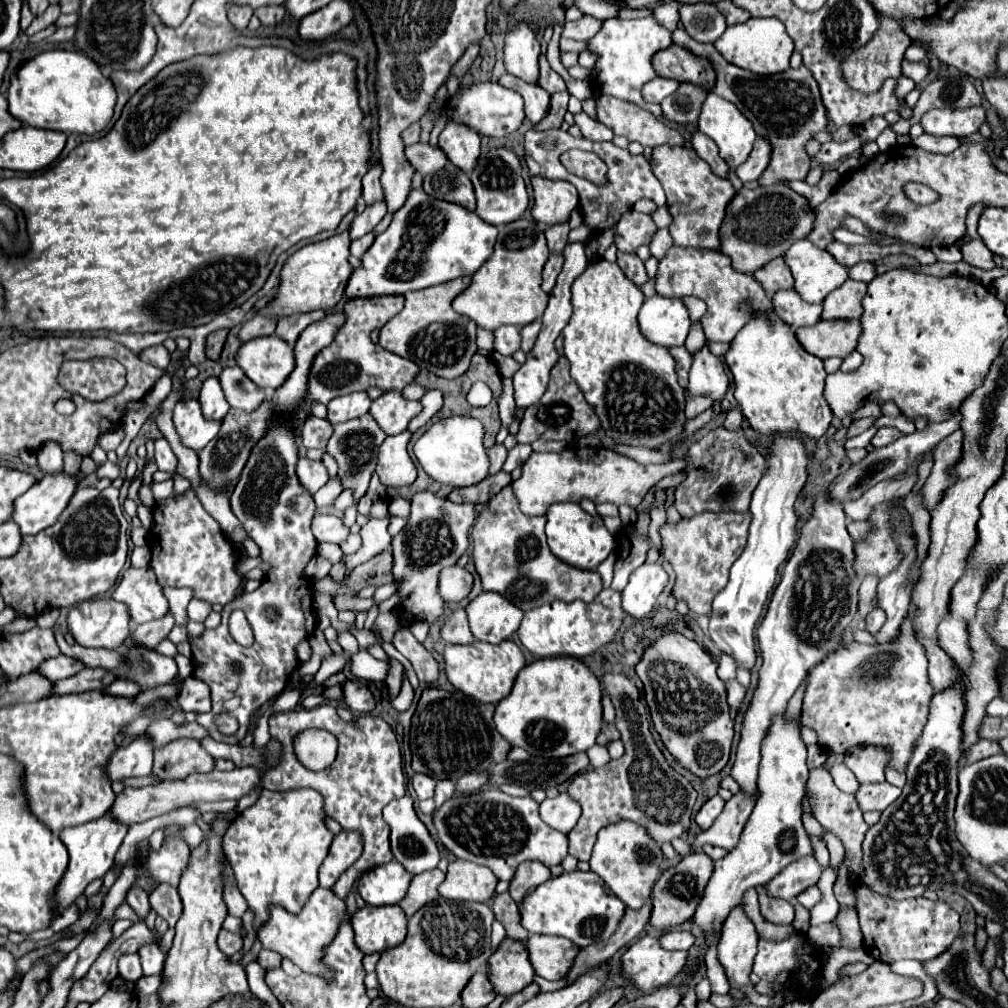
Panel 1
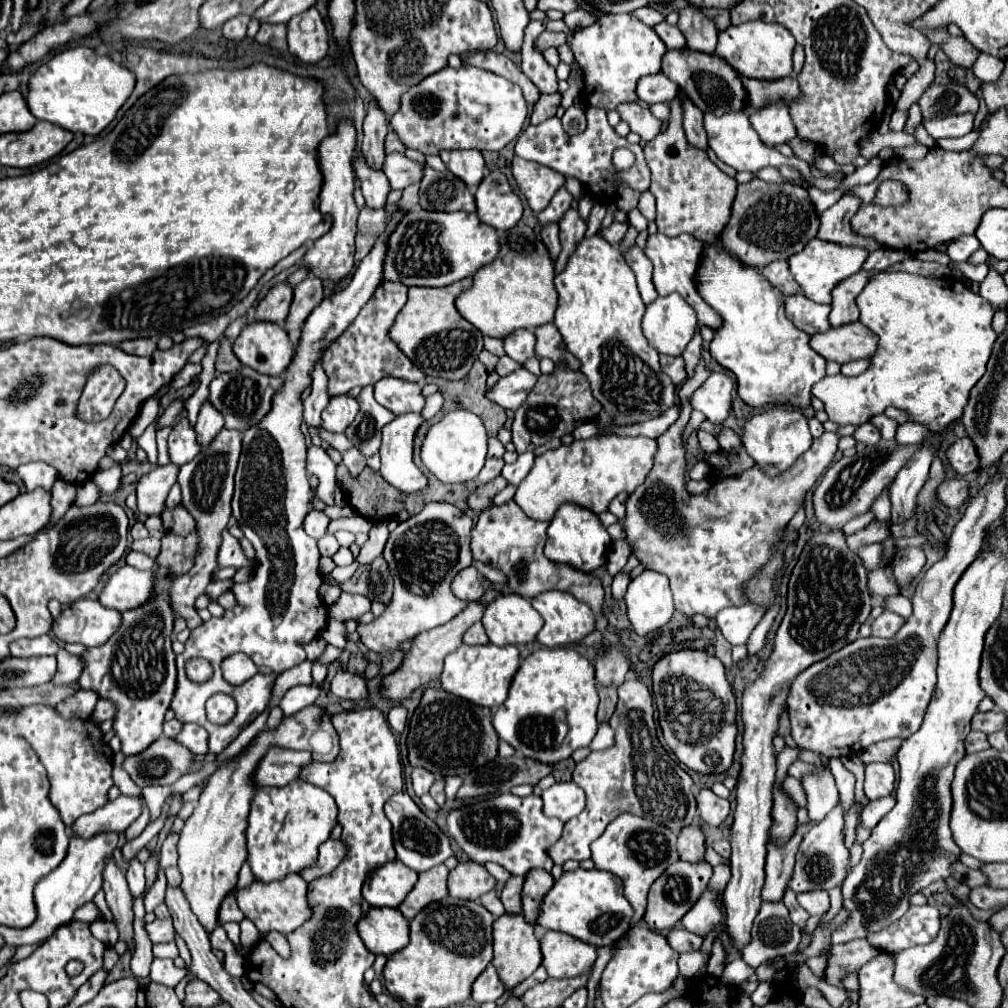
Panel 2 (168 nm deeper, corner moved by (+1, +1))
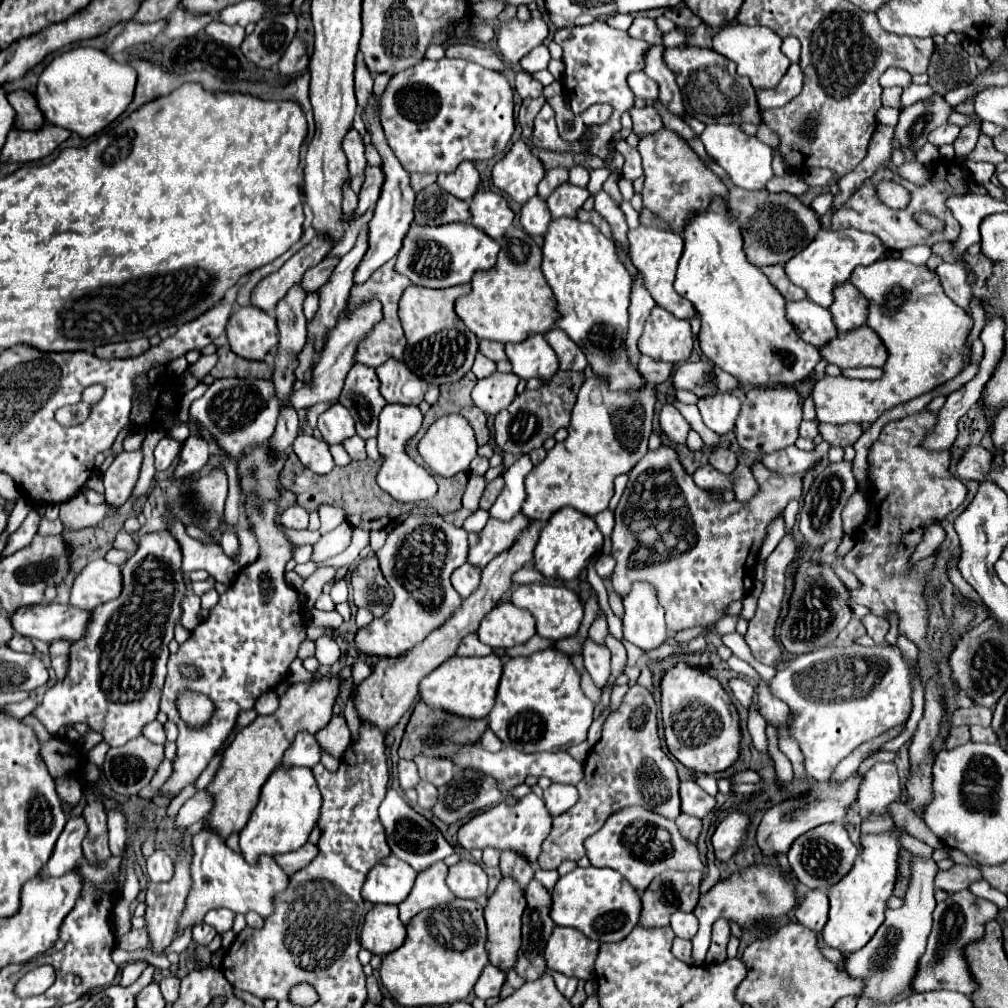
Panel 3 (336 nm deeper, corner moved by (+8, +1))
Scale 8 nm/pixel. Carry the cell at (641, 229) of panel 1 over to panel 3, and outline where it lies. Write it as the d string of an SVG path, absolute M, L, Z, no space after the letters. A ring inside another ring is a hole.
M580 210L580 212L578 212L578 218L580 218L582 222L592 222L596 228L600 228L600 232L602 232L606 238L612 238L612 232L610 232L608 222L606 222L606 220L596 212L596 210L592 210L592 212Z

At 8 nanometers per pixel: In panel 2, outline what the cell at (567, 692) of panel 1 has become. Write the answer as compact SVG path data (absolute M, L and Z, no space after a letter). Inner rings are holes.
M571 646L541 648L521 662L509 688L507 700L493 712L493 728L497 730L501 740L509 742L525 758L533 758L543 764L555 764L567 760L573 750L591 744L597 732L597 706L599 694L595 688L595 668L591 666L591 662Z

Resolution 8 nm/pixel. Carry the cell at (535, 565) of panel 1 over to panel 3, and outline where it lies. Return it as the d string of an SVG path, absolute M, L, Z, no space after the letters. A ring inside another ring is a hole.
M522 512L508 522L490 518L484 530L468 534L468 562L484 568L500 552L512 548L512 544L516 544L518 536L524 532L524 528L528 528L528 524L530 520Z

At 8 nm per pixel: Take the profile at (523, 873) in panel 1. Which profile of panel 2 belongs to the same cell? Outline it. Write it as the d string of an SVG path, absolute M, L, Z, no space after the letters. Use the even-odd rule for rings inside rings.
M535 870L535 872L529 872L525 876L525 884L523 884L523 916L529 924L537 926L537 918L541 914L539 906L545 898L545 894L553 888L555 880L549 872L543 872L543 870Z

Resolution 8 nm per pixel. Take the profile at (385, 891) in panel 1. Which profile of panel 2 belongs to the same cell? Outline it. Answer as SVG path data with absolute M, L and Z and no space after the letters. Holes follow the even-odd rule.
M393 860L379 866L363 886L363 898L371 906L393 906L397 908L405 896L413 890L417 872L407 868L403 862Z

